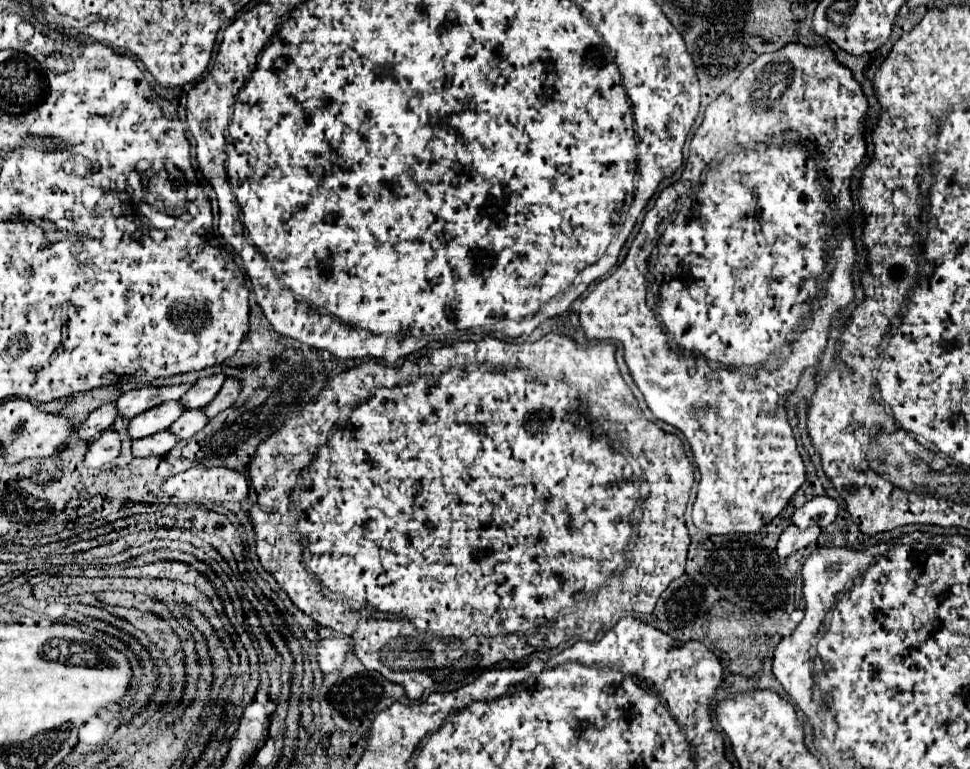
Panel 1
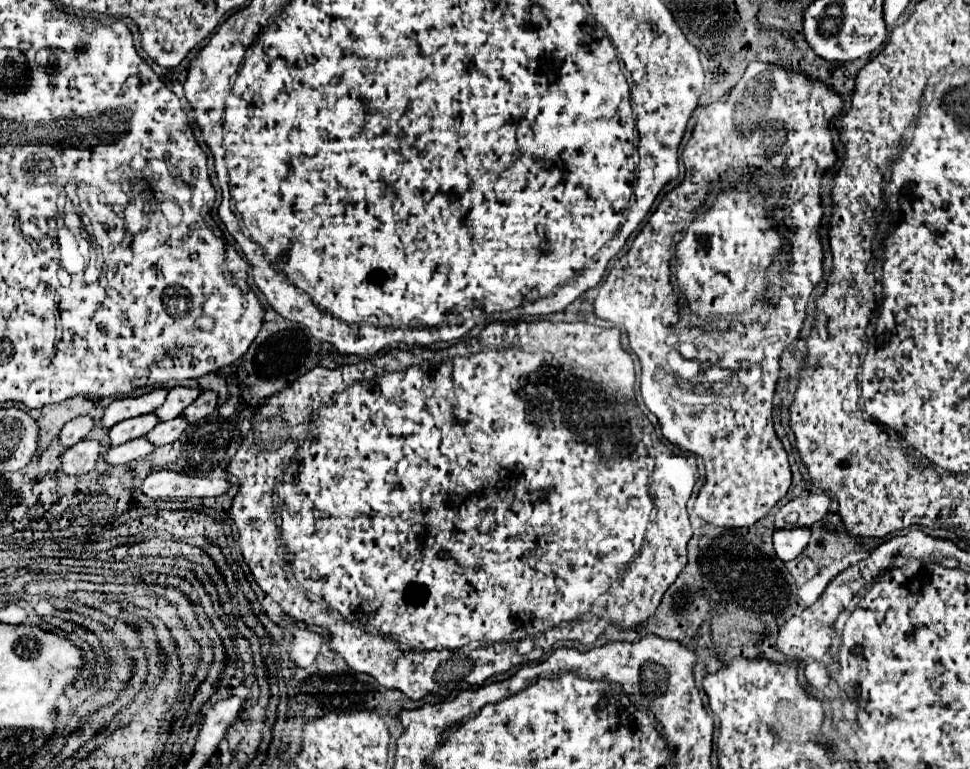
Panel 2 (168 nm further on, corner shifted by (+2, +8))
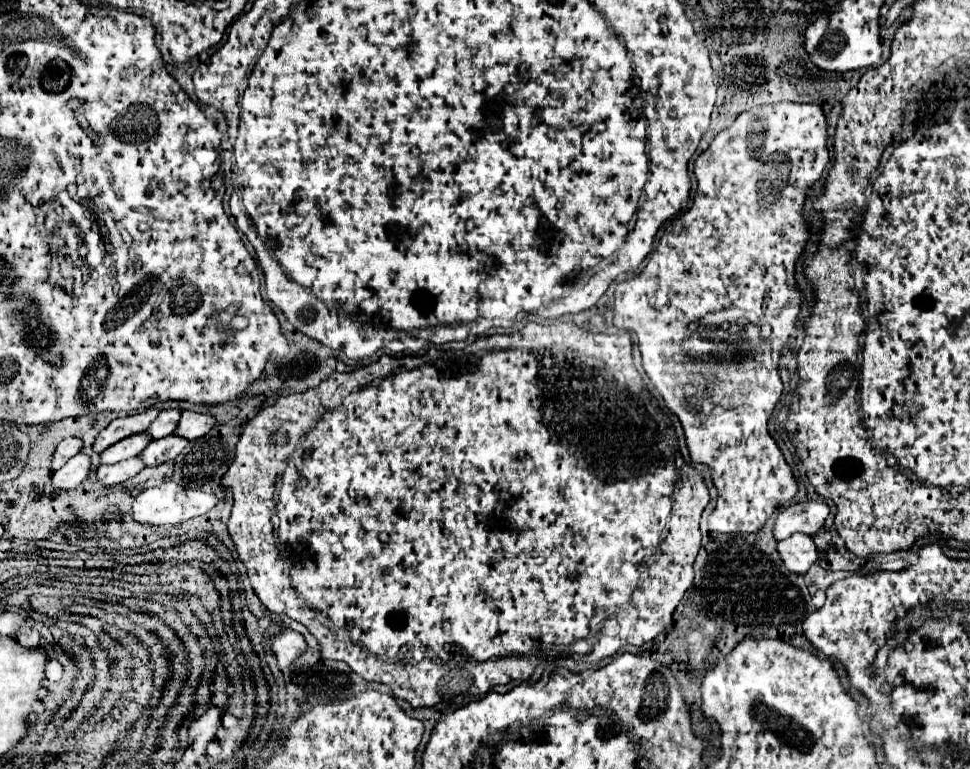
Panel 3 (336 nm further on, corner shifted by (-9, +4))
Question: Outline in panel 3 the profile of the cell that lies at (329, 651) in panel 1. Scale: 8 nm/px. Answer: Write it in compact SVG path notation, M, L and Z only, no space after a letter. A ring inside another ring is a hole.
M283 629L283 633L275 639L273 643L273 653L277 655L277 663L279 669L289 669L299 657L305 655L307 651L307 643L305 637L293 629Z

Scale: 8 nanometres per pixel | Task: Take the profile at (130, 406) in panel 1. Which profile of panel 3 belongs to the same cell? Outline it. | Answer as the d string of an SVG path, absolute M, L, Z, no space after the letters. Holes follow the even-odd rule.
M147 409L147 411L141 411L141 413L135 413L135 415L125 415L125 417L117 417L113 419L95 439L93 443L93 449L97 453L105 451L107 447L111 447L113 443L133 435L133 433L141 433L141 431L147 431L147 427L151 425L151 421L159 415L159 409Z

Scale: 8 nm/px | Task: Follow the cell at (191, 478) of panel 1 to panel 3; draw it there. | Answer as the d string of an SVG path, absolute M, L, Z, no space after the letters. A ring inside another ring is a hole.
M161 483L145 489L133 503L133 519L151 525L177 525L207 513L217 503L215 495L183 489L179 483Z

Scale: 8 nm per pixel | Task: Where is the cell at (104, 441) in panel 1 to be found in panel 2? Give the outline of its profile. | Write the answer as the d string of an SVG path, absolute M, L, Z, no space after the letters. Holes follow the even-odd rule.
M78 441L74 447L66 449L62 455L62 471L66 475L84 475L94 469L100 457L98 441Z

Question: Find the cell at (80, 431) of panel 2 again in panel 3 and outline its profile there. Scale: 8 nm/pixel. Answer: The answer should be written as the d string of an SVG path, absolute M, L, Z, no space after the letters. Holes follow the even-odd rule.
M69 437L69 439L63 439L57 449L55 449L55 455L53 455L53 463L51 463L51 469L59 469L61 465L65 465L73 455L77 455L81 451L81 439L79 437Z

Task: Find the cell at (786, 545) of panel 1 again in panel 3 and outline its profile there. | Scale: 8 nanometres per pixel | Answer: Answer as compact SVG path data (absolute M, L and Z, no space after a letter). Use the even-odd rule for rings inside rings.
M795 533L789 539L779 541L777 551L787 569L795 573L807 573L807 569L817 561L817 547L805 533Z

